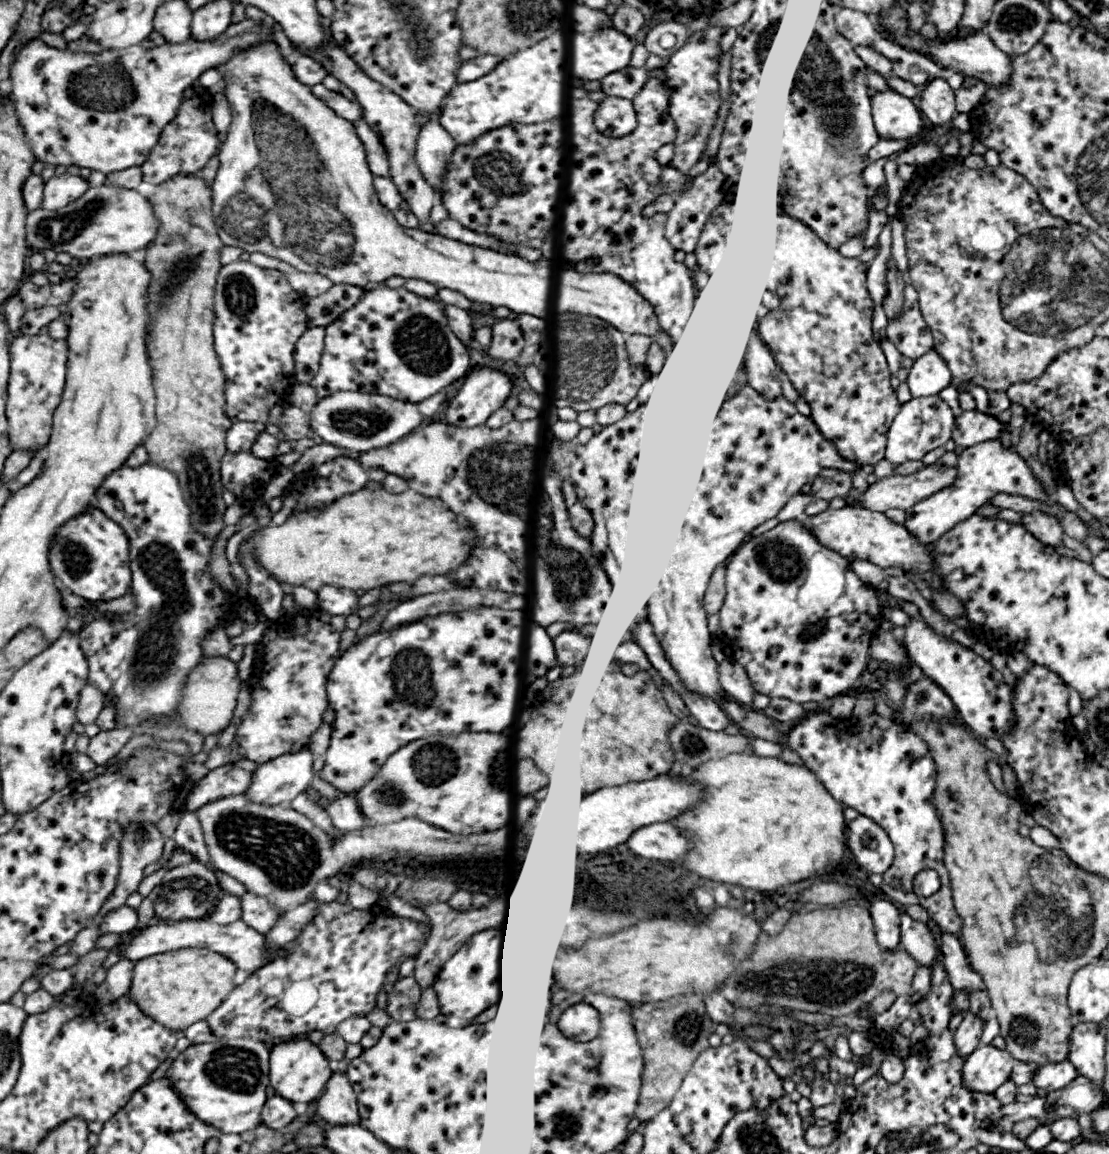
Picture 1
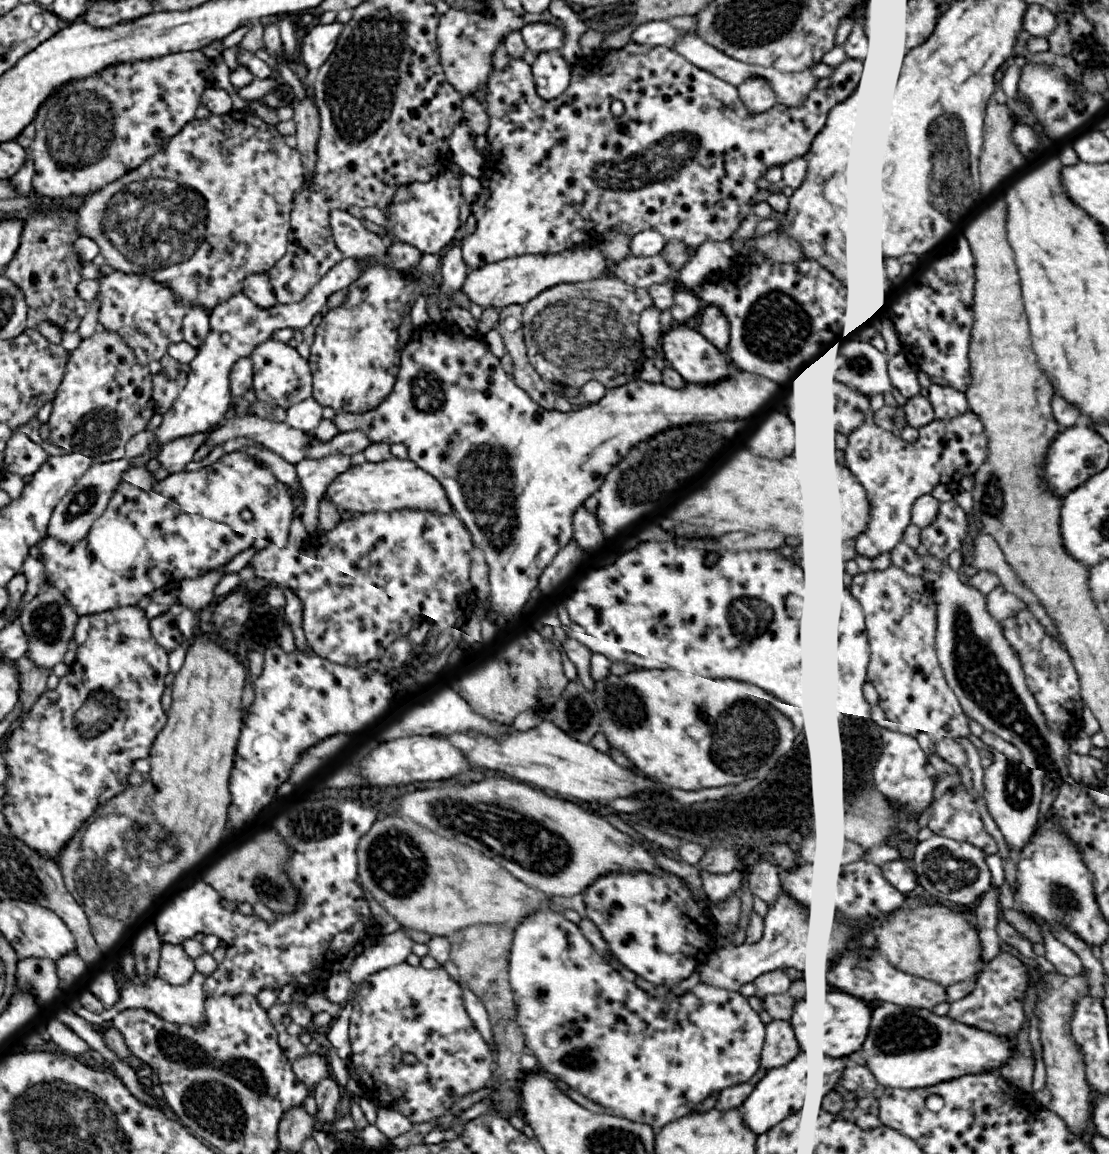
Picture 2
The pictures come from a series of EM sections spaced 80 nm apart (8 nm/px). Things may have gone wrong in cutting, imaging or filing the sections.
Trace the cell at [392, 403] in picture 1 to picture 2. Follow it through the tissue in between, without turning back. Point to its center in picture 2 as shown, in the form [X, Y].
[858, 366]

